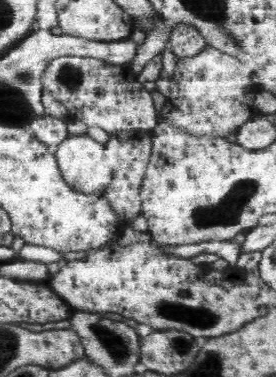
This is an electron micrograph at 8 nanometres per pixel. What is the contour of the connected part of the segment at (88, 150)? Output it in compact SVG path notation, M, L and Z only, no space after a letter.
M87 134L72 135L57 145L57 164L60 165L61 175L64 180L78 192L90 194L103 192L113 179L113 171L117 169L119 159L115 154L110 154L104 143L89 137Z

